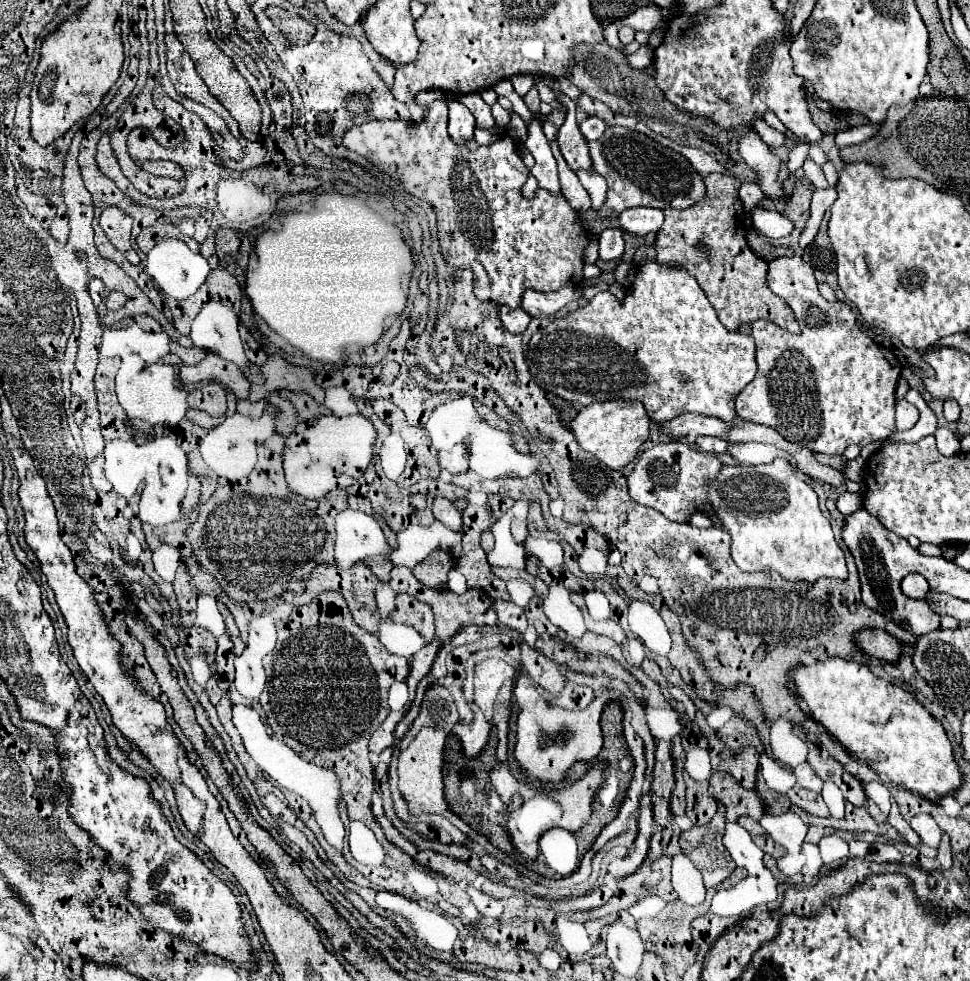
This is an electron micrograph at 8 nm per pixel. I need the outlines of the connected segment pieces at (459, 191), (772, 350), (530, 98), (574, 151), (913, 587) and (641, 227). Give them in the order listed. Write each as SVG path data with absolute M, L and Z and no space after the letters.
M437 99L427 105L427 113L421 121L367 121L351 127L343 135L343 147L355 151L371 161L381 173L399 181L413 197L427 201L437 215L437 237L445 261L453 267L465 267L475 273L475 297L479 301L493 301L511 309L521 307L523 291L557 291L563 285L575 287L583 281L583 253L589 243L589 233L583 229L577 211L567 199L547 195L539 191L535 199L525 199L521 187L527 181L530 171L517 153L517 143L503 135L493 145L481 147L475 139L457 145L447 133L447 101Z
M777 257L767 269L769 289L791 305L801 333L787 333L775 323L755 321L751 335L755 339L755 379L737 397L737 415L745 421L761 423L779 431L787 441L799 443L813 453L843 455L845 447L855 443L865 447L895 433L895 385L901 377L901 363L889 349L867 337L855 319L855 311L841 301L829 303L821 297L811 265L801 257Z
M533 87L529 89L529 93L527 93L527 95L523 95L523 101L525 101L525 105L529 107L529 111L531 111L531 113L535 113L535 115L541 115L541 111L539 111L541 99L539 99L539 93L537 93Z
M555 91L555 94L562 103L569 107L567 119L565 119L565 123L563 123L563 127L559 129L559 135L557 135L561 155L565 157L567 165L571 169L589 169L591 157L589 157L589 151L587 151L587 141L583 139L583 135L579 131L579 123L577 123L577 117L575 117L575 102L559 91Z
M913 573L903 579L901 589L903 589L903 593L905 593L907 597L911 597L911 599L925 599L925 595L927 595L927 591L929 591L929 583L927 583L927 579L922 575Z
M631 207L619 213L619 227L645 237L647 233L657 233L663 225L663 211L651 207Z

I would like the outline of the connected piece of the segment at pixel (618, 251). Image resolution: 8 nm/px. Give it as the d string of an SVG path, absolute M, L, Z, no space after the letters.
M605 229L599 235L599 259L615 261L623 255L623 233L621 229Z

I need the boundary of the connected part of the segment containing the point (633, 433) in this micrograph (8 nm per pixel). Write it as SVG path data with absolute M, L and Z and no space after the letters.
M603 401L583 407L575 419L571 421L571 431L579 443L579 447L591 455L595 455L609 469L623 469L637 457L639 447L649 437L651 419L639 401Z

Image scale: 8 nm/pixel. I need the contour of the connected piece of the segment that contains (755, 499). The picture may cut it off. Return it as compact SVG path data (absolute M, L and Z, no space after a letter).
M775 459L773 463L767 463L767 465L723 465L719 475L715 477L715 481L709 483L709 489L707 489L707 497L709 497L709 505L713 507L715 515L721 519L723 527L729 531L731 535L731 557L733 561L737 563L739 569L743 571L761 571L761 569L775 569L779 575L783 575L783 579L787 581L805 581L805 583L815 583L823 577L827 579L847 579L849 573L847 573L847 565L845 565L845 555L841 551L841 547L837 545L835 537L833 537L833 531L831 531L831 525L827 521L827 517L823 515L823 511L819 509L819 503L817 503L817 493L813 491L811 485L807 485L803 479L799 479L793 471L793 467L787 463L787 459Z

